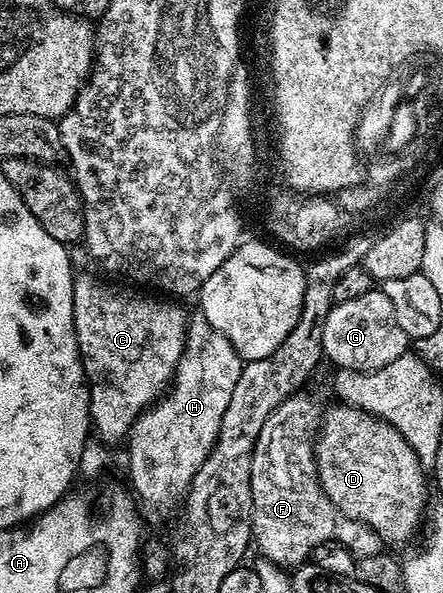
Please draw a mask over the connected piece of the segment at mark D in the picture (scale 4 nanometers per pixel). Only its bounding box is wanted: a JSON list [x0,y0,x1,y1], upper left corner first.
[315,404,427,545]

